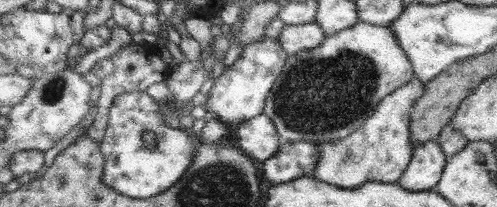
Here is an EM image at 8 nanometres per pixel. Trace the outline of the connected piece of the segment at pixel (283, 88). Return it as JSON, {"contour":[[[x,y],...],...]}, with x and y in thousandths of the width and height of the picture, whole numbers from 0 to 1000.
{"contour":[[[722,97],[722,126],[654,179],[640,232],[586,266],[531,551],[555,589],[571,686],[648,696],[710,647],[771,473],[833,372],[829,309],[783,130]]]}

